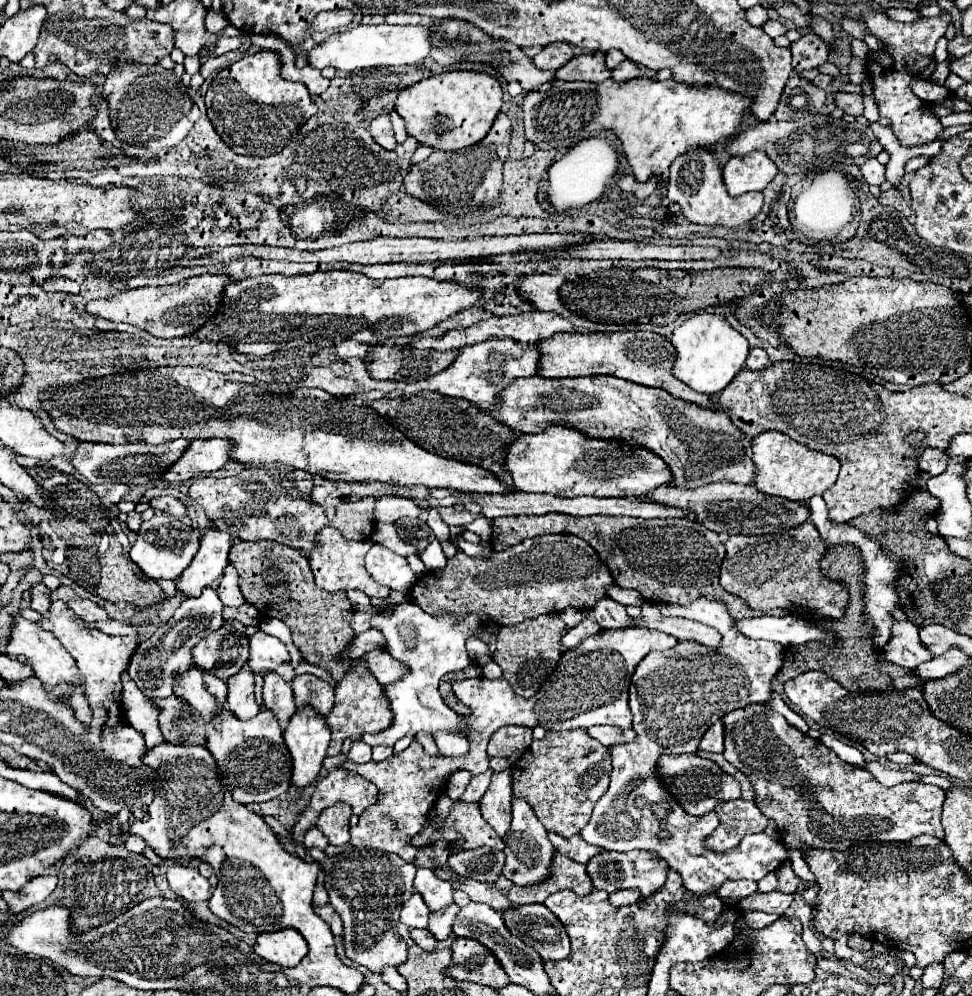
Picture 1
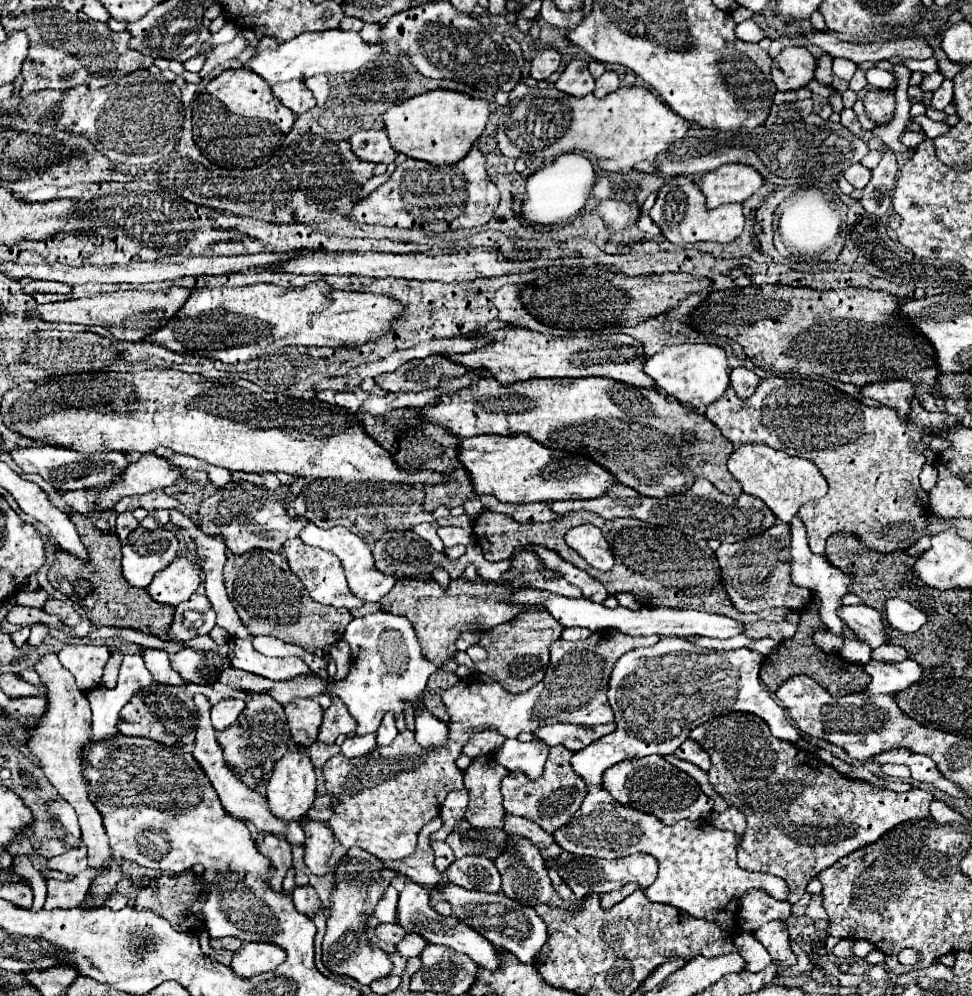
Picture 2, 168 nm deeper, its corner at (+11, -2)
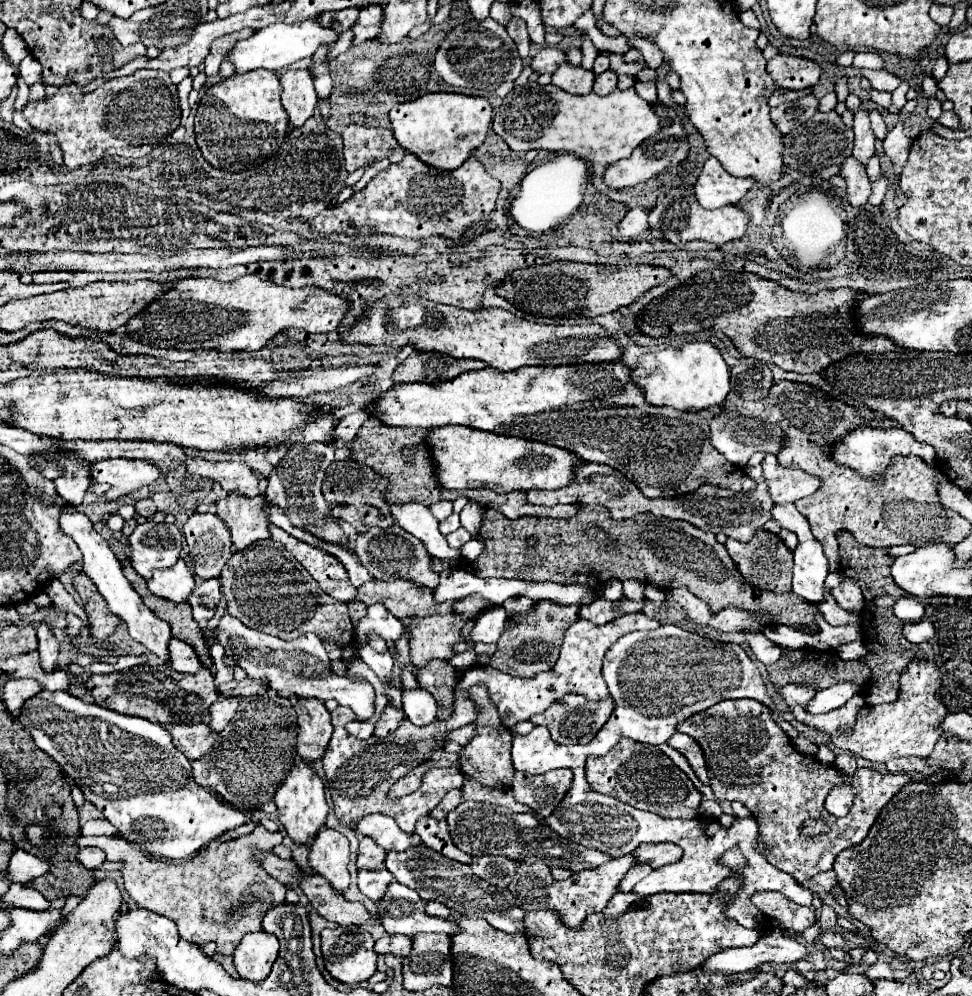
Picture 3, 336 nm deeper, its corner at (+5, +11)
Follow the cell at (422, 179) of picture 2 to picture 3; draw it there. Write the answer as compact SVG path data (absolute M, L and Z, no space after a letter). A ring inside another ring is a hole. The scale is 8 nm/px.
M406 152L402 162L376 174L366 188L354 192L346 202L322 210L312 220L316 232L346 232L346 234L396 234L404 238L426 238L442 234L460 238L470 226L484 220L496 206L502 184L492 178L476 156L470 156L456 170L440 170L424 164L416 154Z

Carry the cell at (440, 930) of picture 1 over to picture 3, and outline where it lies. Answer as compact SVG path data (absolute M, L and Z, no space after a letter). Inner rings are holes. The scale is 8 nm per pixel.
M388 934L380 940L376 940L376 952L378 954L398 954L408 956L412 950L412 938L404 934Z

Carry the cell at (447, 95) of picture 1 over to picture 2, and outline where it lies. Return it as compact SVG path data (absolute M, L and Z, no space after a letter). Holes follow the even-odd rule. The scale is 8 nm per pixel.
M436 89L426 95L416 95L400 105L390 107L390 143L400 145L400 153L404 153L406 157L420 159L420 161L426 161L432 165L454 165L462 157L466 157L466 153L472 149L472 145L480 139L480 135L484 133L486 121L488 121L488 103L486 101L472 99L472 97L456 93L456 91Z

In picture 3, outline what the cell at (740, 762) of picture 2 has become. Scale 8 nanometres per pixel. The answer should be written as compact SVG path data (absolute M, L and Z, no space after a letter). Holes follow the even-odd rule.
M724 700L704 712L698 712L696 716L690 716L684 724L680 724L678 732L692 736L702 746L706 764L708 764L710 786L712 786L716 798L730 800L730 802L740 800L742 804L746 804L746 808L752 812L752 816L758 824L756 838L760 842L760 848L766 854L766 860L772 866L792 874L800 884L806 884L812 876L830 870L838 852L842 852L844 848L850 848L854 844L860 844L868 836L880 810L896 796L896 792L900 792L906 784L914 782L908 774L880 774L878 770L872 770L872 768L860 768L852 776L848 776L848 774L840 772L834 764L822 764L818 758L798 752L794 748L794 744L790 742L790 738L786 736L786 732L772 720L768 708L764 708L764 704L760 704L756 700ZM840 784L852 786L852 790L856 794L854 804L844 818L836 818L824 808L826 796L830 794L832 788L836 788ZM810 818L824 820L830 826L830 830L826 834L818 834L818 836L804 836L802 826Z

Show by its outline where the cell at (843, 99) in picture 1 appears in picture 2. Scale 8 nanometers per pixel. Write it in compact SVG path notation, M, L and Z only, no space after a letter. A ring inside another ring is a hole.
M844 109L844 111L840 113L840 117L842 117L840 123L842 123L850 133L854 133L856 137L862 137L862 127L860 127L858 117L856 117L856 113L854 113L852 109Z

